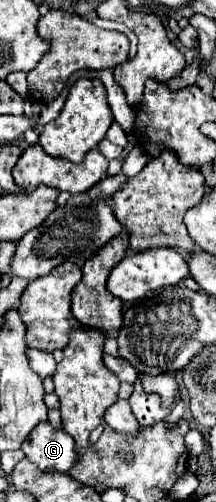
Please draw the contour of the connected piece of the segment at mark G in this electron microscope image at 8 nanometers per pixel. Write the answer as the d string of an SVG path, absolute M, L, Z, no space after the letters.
M48 421L36 425L22 445L22 451L42 471L68 473L70 465L76 461L74 439L64 429L54 429Z

